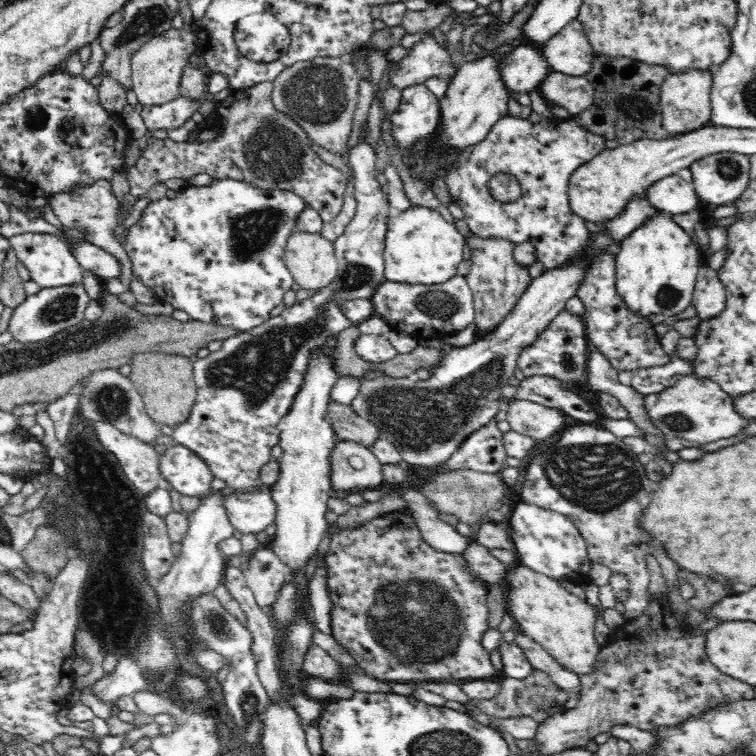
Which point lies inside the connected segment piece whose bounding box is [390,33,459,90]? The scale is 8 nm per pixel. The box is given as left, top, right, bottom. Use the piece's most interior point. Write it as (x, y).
(426, 59)

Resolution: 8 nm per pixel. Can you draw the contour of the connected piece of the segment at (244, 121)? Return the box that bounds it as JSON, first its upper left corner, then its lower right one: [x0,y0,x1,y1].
[126,82,348,223]

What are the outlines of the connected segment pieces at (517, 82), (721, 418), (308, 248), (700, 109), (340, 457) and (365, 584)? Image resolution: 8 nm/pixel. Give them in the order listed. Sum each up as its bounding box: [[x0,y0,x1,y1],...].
[[503,42,552,94],[644,376,750,444],[285,231,337,292],[660,70,712,137],[330,441,385,493],[326,508,496,684]]

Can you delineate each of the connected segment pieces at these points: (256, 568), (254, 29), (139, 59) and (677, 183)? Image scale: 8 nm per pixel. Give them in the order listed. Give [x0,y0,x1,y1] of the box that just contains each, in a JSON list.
[[243,547,288,607],[233,13,291,63],[131,29,200,105],[648,174,704,214]]

